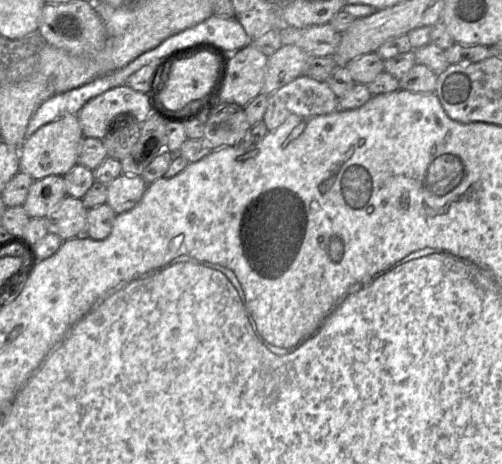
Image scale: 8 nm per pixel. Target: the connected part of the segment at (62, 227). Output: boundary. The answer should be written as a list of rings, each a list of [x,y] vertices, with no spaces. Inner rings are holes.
[[[65,198],[46,217],[48,233],[58,235],[63,241],[85,234],[88,209],[82,199]]]

